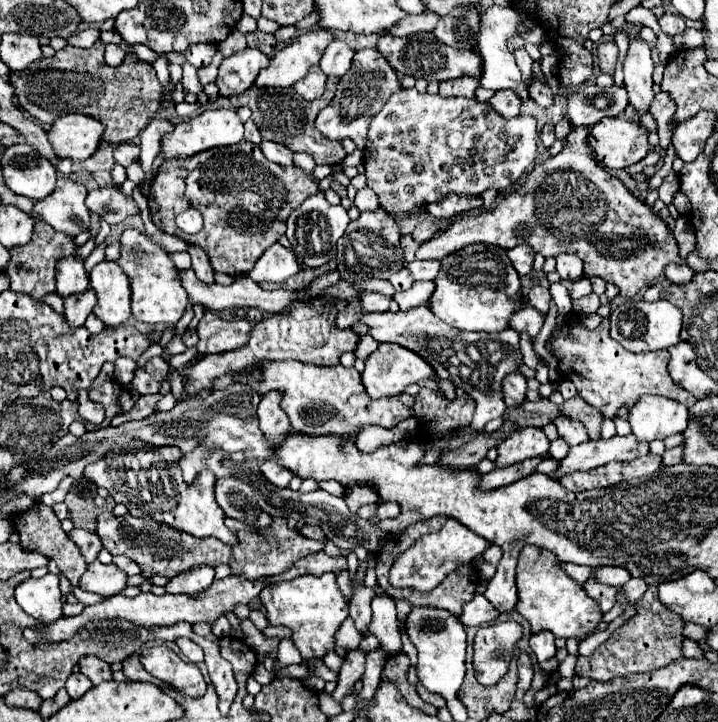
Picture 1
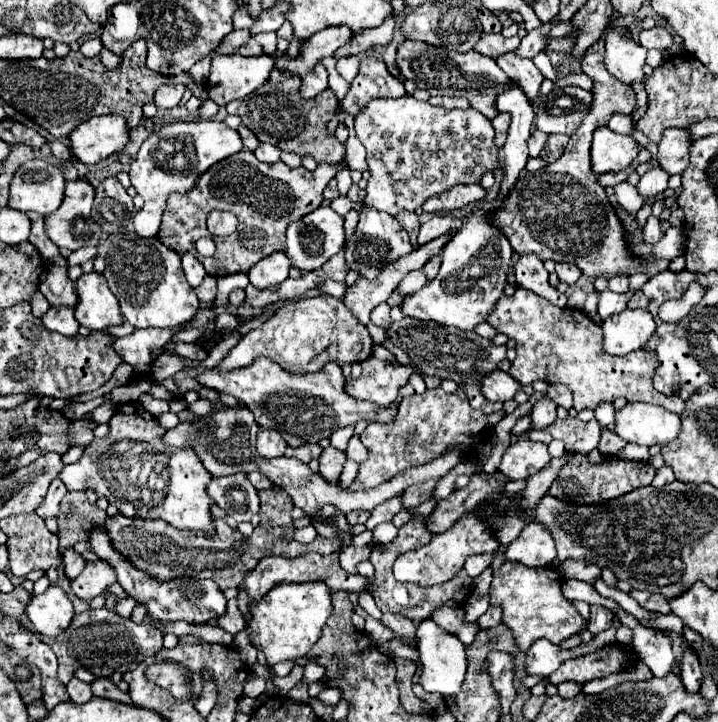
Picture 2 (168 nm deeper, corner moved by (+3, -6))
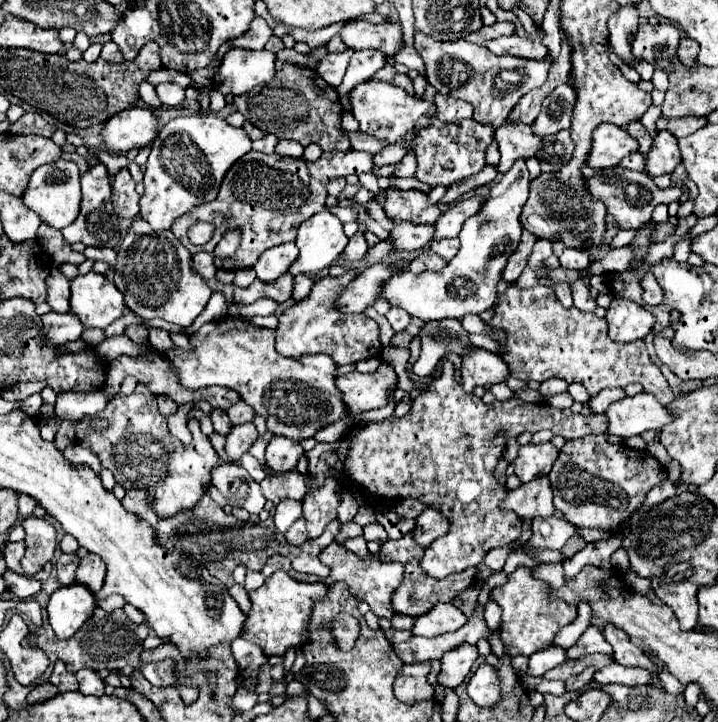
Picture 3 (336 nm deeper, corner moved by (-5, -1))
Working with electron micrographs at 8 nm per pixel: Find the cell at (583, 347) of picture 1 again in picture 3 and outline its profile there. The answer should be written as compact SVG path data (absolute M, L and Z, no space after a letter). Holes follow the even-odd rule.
M509 285L509 289L499 297L499 305L495 305L495 315L487 323L491 329L503 329L505 337L499 339L499 357L507 363L511 377L521 381L547 381L551 377L565 379L567 383L583 383L589 395L599 393L605 387L627 387L629 383L641 383L647 393L653 393L661 405L673 401L673 391L663 379L659 367L649 359L647 347L643 339L635 343L615 343L607 335L607 321L595 317L595 313L583 313L579 309L563 309L563 305L555 299L555 291L545 285L535 285L531 289L519 289L517 285Z

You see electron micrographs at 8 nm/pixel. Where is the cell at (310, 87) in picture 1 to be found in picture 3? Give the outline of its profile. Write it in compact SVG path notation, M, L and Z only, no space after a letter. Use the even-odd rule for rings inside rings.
M347 49L345 53L341 55L325 55L323 61L319 63L317 67L317 73L331 85L331 87L339 87L341 81L343 81L343 75L347 71L347 65L349 65L349 59L355 51L353 49Z

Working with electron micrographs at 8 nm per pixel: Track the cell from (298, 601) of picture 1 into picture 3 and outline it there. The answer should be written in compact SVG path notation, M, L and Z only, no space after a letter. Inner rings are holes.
M277 571L267 577L265 583L249 593L251 609L247 613L243 637L257 643L267 657L283 657L287 647L295 647L307 641L307 623L313 609L313 601L321 599L327 593L323 583L299 583L291 579L285 571Z

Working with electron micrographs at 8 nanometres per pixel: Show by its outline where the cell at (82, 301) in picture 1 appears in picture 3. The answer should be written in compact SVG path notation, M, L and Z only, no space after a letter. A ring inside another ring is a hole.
M47 313L41 317L43 321L43 329L39 331L39 335L43 337L41 343L45 345L65 345L69 341L77 341L83 333L83 325L79 323L79 319L73 313Z

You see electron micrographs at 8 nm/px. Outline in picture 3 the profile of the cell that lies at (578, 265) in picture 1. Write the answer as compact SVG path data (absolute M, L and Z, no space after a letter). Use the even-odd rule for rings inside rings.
M565 249L559 259L561 259L561 265L567 269L579 271L589 267L589 251L583 251L583 249Z

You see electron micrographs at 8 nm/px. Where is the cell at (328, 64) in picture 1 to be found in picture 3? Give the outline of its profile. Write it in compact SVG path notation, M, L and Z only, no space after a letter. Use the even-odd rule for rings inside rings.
M355 51L349 63L349 69L345 73L343 83L337 89L337 95L343 97L345 93L349 93L357 83L367 81L375 75L375 71L379 71L383 65L387 63L387 55L381 51Z

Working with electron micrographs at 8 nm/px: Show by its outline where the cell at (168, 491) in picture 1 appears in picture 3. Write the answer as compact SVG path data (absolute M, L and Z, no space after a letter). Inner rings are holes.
M141 383L131 395L115 395L107 407L99 413L109 425L103 431L89 427L89 417L75 425L75 437L81 447L91 449L99 455L101 465L115 475L115 481L125 489L139 487L155 495L155 513L159 517L171 517L179 511L195 507L205 493L205 483L209 483L209 471L219 465L219 455L213 449L207 435L201 433L199 421L189 419L189 429L193 433L193 443L183 445L167 429L167 421L157 413L157 401L147 387Z

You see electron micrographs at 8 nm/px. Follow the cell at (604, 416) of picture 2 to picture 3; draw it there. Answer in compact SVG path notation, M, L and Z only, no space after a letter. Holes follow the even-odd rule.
M615 387L615 389L601 389L597 395L593 395L589 399L589 409L593 413L605 413L611 403L615 403L615 401L619 401L623 397L625 397L625 391L619 389L619 387Z

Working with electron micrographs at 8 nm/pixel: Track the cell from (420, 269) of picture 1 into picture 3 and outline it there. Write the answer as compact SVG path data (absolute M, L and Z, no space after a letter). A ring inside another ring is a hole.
M453 237L453 239L435 241L435 243L431 243L431 249L433 249L435 253L439 253L443 259L451 261L451 259L457 255L457 251L459 251L459 239Z

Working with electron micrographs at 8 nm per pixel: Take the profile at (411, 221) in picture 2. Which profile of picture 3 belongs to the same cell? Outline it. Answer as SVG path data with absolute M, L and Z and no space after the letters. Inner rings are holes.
M389 187L385 191L385 213L395 223L409 221L415 225L435 223L441 215L439 207L435 203L429 203L427 193L421 193L417 189L403 191L395 187Z

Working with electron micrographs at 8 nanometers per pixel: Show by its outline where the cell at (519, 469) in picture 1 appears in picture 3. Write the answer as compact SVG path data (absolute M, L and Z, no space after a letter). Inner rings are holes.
M427 507L415 521L415 529L413 529L415 543L419 543L421 547L429 547L439 535L447 533L447 529L449 529L447 519L439 511Z

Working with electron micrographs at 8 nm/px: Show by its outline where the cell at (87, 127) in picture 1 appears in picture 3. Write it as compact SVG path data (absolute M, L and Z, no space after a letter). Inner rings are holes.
M135 105L131 109L125 109L125 111L119 111L117 115L113 115L105 123L101 135L103 135L109 151L113 151L113 153L127 153L129 149L141 149L141 147L147 147L149 143L153 143L153 139L157 137L159 131L161 131L159 117L151 109Z

